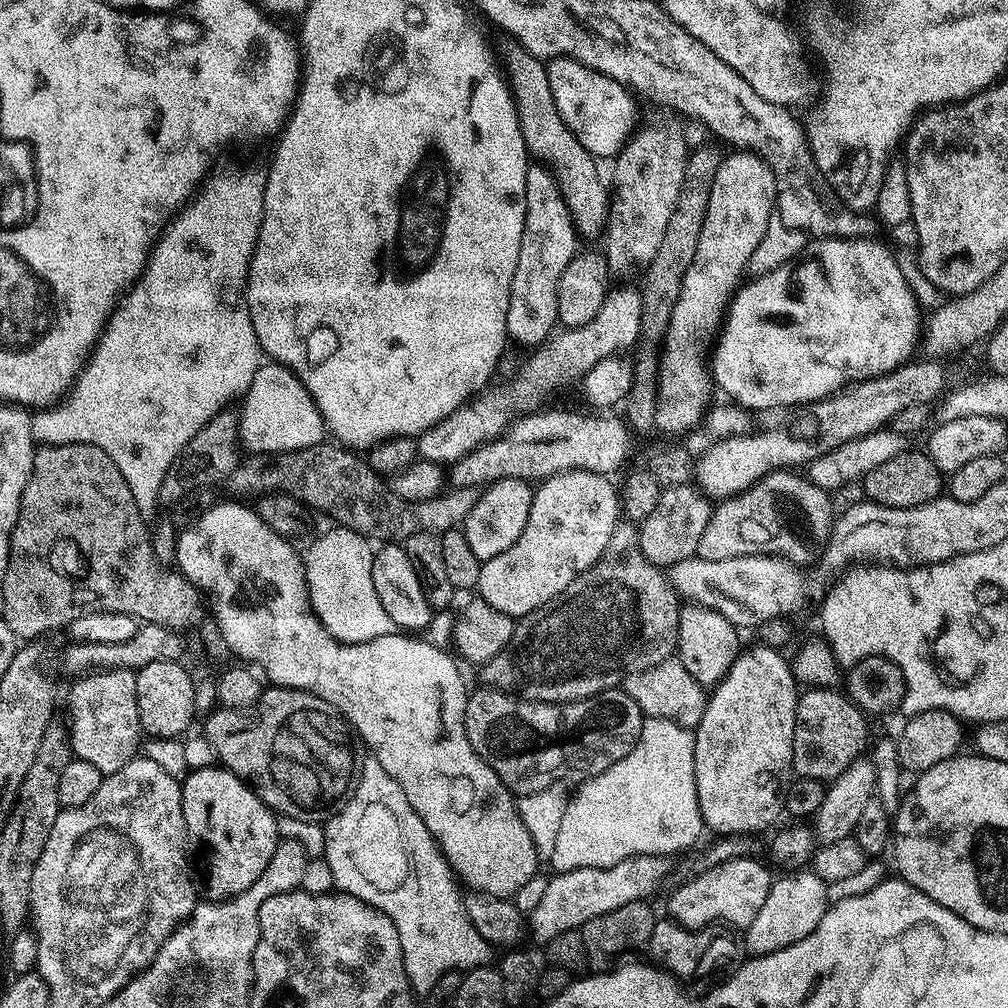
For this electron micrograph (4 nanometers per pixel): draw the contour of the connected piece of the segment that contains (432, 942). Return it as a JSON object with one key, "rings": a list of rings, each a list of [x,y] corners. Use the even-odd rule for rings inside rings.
{"rings":[[[368,758],[360,765],[360,781],[356,784],[354,794],[348,797],[346,806],[337,816],[327,821],[324,832],[324,852],[322,858],[330,866],[330,874],[334,874],[334,882],[339,891],[347,896],[358,898],[394,922],[394,930],[398,930],[398,942],[402,942],[402,958],[406,978],[410,982],[413,993],[424,998],[434,990],[435,983],[447,971],[483,968],[494,952],[478,930],[468,921],[464,909],[464,896],[460,892],[457,879],[444,859],[444,853],[435,838],[426,830],[422,818],[414,814],[414,806],[406,802],[406,794],[402,794],[402,786],[375,758]]]}

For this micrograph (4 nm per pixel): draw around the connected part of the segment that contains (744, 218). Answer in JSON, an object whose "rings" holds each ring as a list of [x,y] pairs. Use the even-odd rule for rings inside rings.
{"rings":[[[732,150],[724,157],[724,161],[718,166],[718,170],[714,174],[714,190],[710,190],[710,206],[706,206],[706,222],[702,222],[702,234],[698,237],[698,254],[694,254],[694,262],[690,262],[690,270],[686,270],[686,278],[682,278],[682,294],[678,294],[678,302],[674,306],[674,314],[670,314],[670,322],[668,330],[664,333],[662,347],[664,347],[664,357],[661,355],[658,360],[658,399],[656,402],[656,428],[664,432],[688,432],[692,427],[699,425],[704,419],[705,412],[710,407],[710,401],[713,399],[714,382],[710,377],[710,368],[706,361],[710,356],[710,349],[713,347],[714,339],[717,337],[724,317],[728,311],[729,304],[732,303],[733,296],[736,295],[741,287],[742,281],[748,272],[748,263],[750,262],[750,254],[754,254],[758,242],[762,242],[762,238],[766,234],[768,224],[774,219],[774,209],[776,206],[776,179],[770,170],[770,166],[762,157],[757,156],[754,152],[747,150]]]}

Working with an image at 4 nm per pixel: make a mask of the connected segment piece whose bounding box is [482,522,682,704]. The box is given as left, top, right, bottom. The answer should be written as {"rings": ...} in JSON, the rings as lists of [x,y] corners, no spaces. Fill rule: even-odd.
{"rings":[[[632,522],[618,523],[594,566],[574,578],[562,594],[529,616],[519,617],[507,648],[483,665],[483,683],[525,700],[541,700],[547,704],[568,704],[571,700],[585,700],[599,692],[608,692],[623,685],[630,674],[650,670],[650,666],[658,666],[658,662],[673,659],[681,607],[681,597],[665,569],[652,564],[642,552],[639,527]]]}

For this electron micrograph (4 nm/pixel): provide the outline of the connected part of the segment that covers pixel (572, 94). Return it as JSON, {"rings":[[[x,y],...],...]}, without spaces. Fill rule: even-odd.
{"rings":[[[554,60],[547,65],[547,69],[550,90],[554,90],[554,102],[558,102],[558,110],[578,142],[582,142],[582,146],[586,146],[586,150],[597,158],[615,157],[637,127],[637,101],[633,93],[614,78],[587,68],[576,60]]]}

